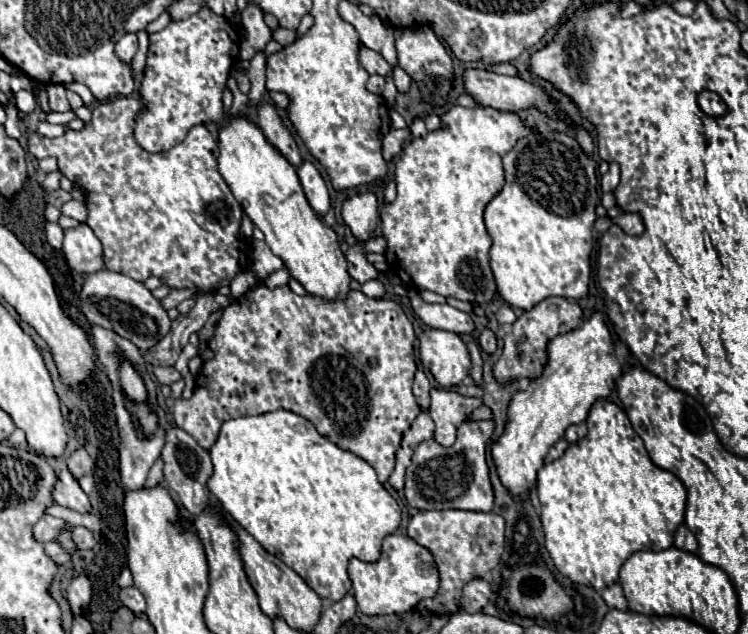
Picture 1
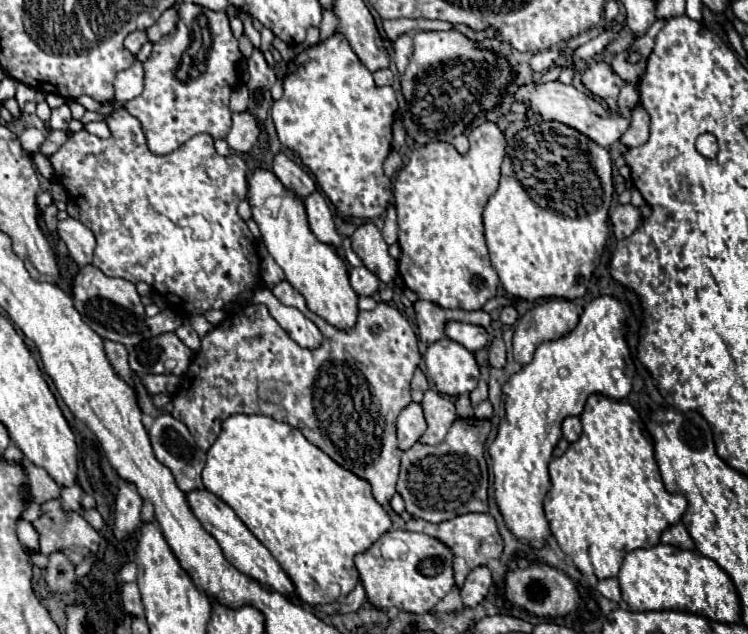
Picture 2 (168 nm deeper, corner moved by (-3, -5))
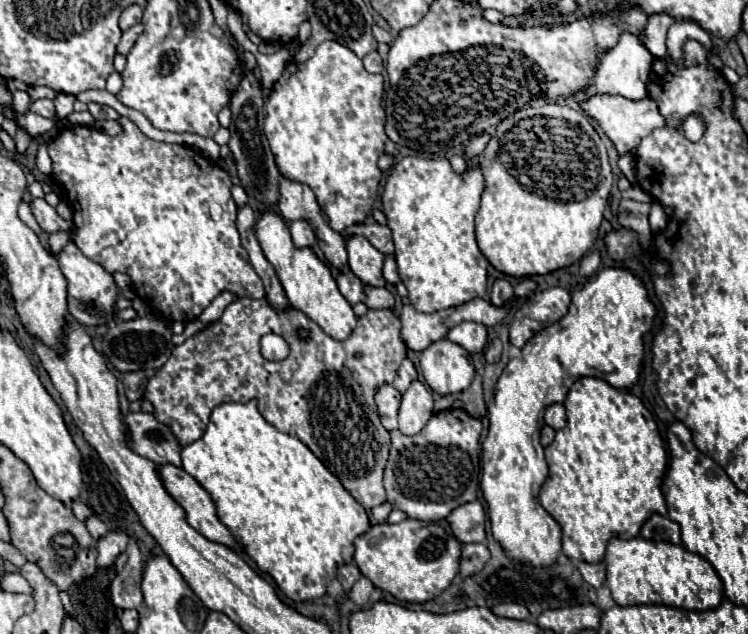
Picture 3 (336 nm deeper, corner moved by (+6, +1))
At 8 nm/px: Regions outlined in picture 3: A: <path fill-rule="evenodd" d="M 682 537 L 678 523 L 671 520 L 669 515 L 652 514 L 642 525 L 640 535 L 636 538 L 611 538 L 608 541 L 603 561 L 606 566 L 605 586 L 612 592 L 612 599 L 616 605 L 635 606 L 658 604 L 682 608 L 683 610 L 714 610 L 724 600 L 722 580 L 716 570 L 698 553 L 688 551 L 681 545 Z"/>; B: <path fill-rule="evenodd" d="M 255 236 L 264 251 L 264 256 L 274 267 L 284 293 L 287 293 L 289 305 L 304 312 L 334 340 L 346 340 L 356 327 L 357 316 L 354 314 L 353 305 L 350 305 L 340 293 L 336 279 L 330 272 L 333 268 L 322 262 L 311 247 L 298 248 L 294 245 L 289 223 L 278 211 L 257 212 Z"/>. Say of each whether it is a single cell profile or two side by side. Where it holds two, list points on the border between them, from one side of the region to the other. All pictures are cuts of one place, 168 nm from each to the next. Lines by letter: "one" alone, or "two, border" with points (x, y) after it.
A: two, border (639, 536), (647, 539), (671, 541), (680, 545)
B: one

